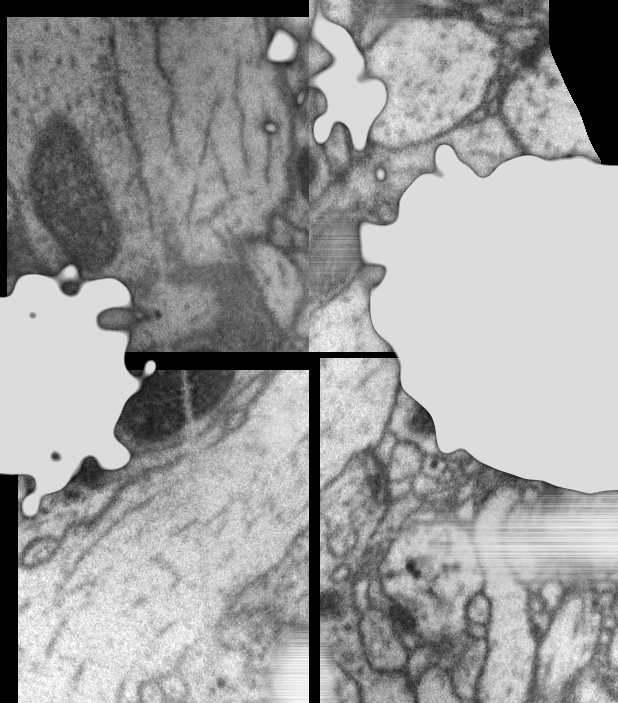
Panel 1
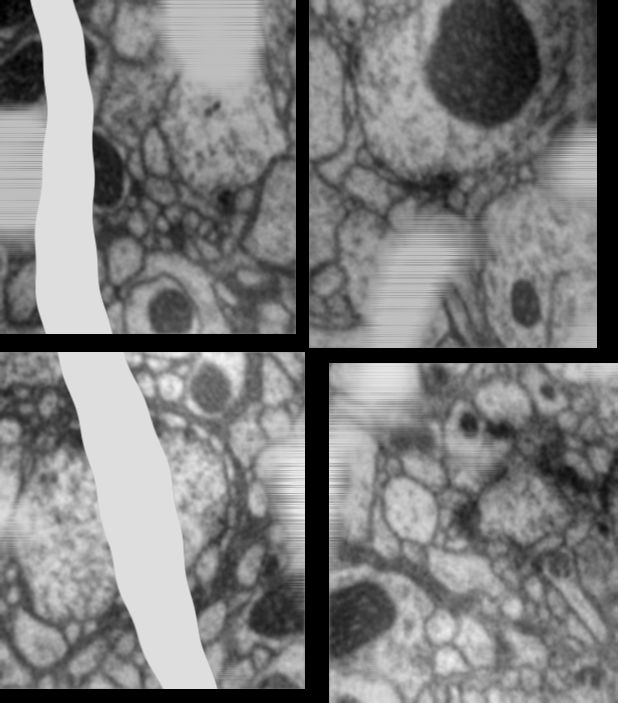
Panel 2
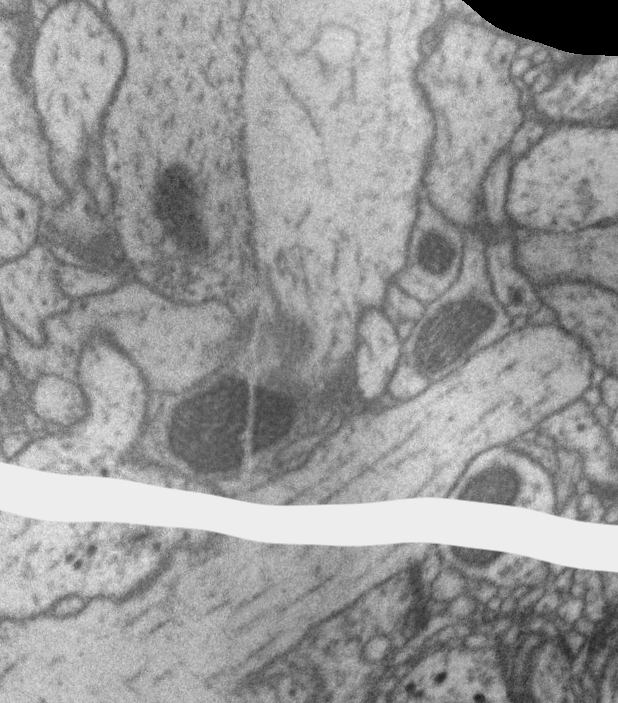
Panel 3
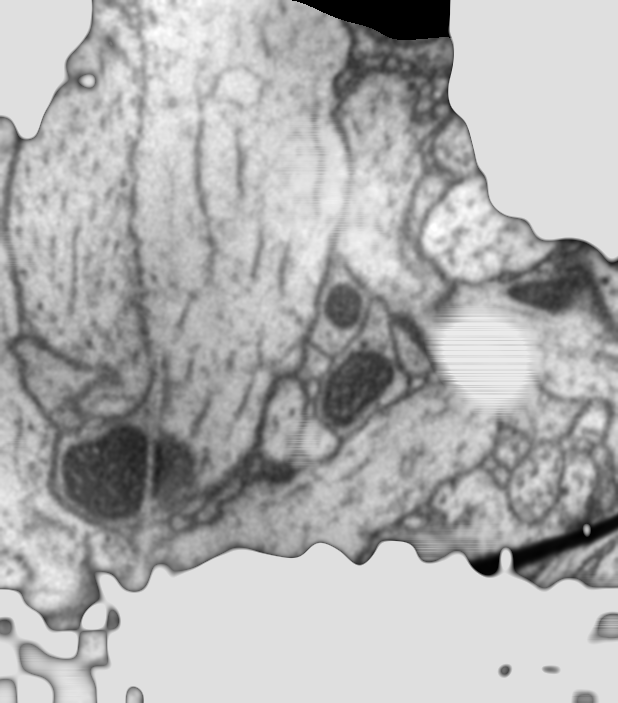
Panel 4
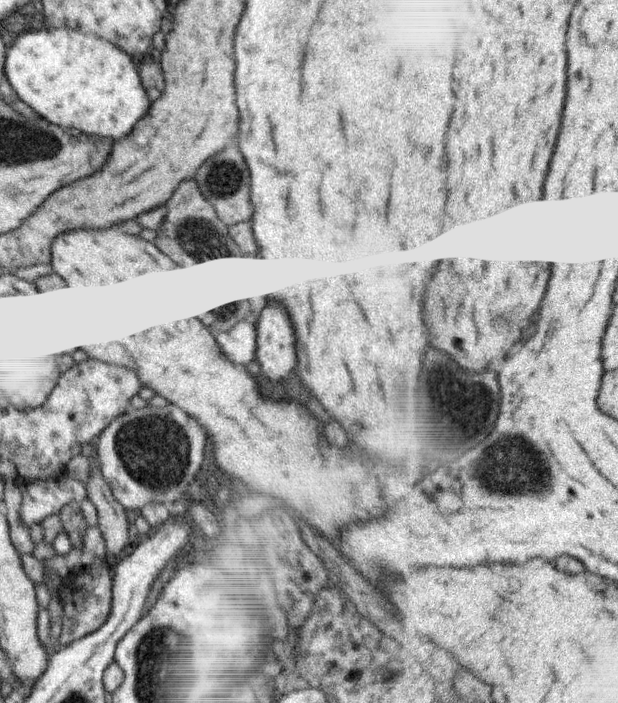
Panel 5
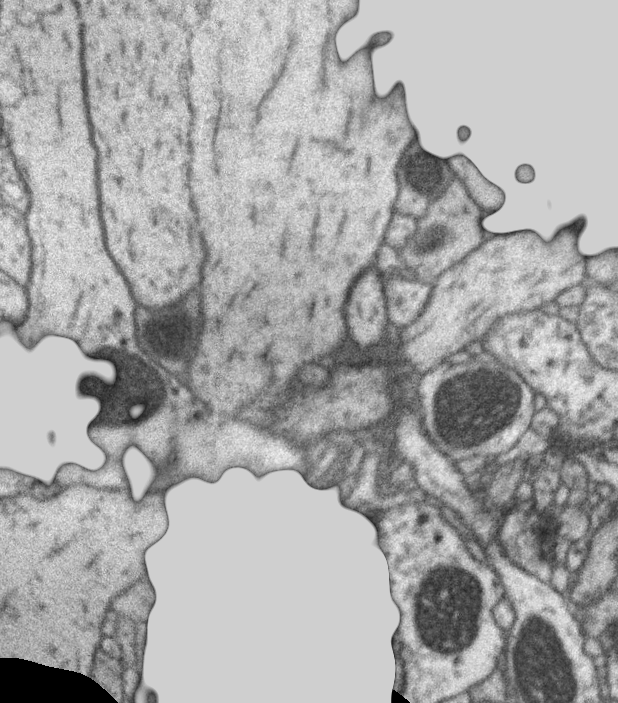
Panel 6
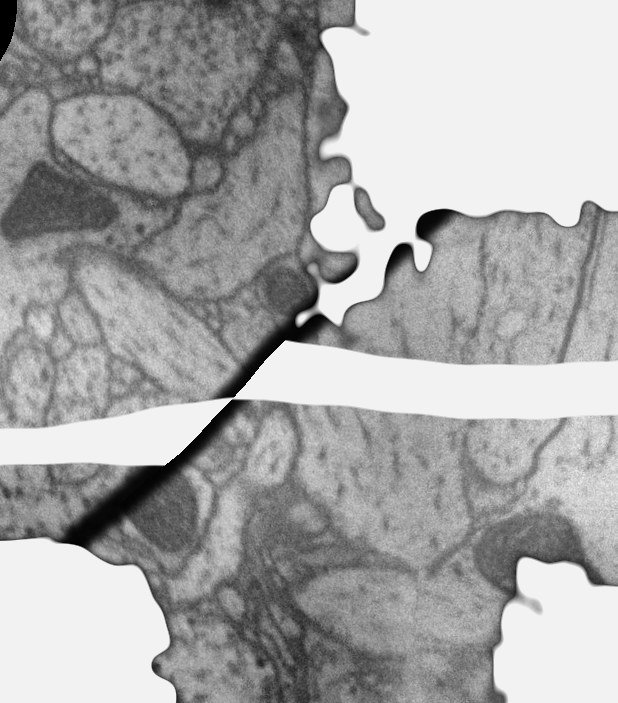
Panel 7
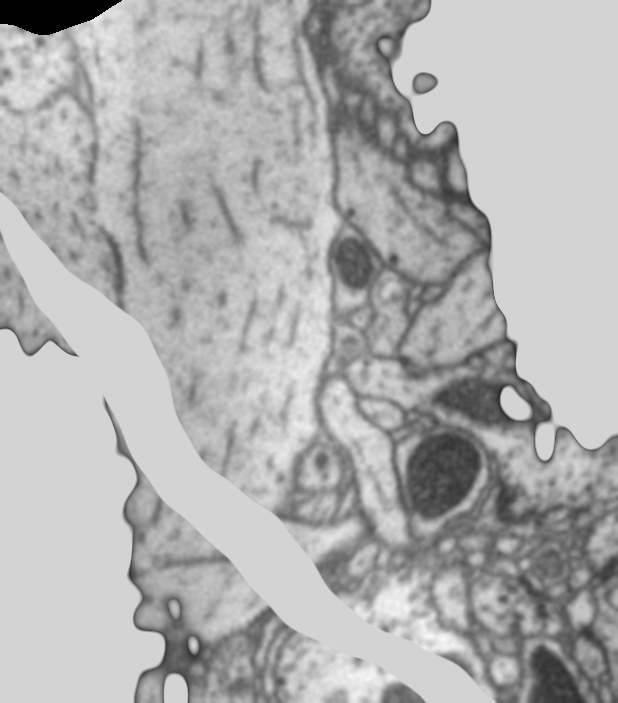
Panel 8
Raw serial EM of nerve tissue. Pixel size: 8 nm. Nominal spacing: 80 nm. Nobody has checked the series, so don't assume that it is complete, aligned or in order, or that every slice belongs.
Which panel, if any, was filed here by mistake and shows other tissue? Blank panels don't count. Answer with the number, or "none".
2

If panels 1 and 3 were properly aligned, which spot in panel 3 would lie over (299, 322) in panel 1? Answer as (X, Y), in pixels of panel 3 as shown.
(384, 379)

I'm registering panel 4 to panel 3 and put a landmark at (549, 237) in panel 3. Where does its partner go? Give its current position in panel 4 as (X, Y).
(449, 292)

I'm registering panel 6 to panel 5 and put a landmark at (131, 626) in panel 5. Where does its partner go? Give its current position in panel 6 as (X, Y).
(484, 565)

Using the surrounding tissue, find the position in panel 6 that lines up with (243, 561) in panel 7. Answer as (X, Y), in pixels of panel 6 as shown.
(387, 439)

